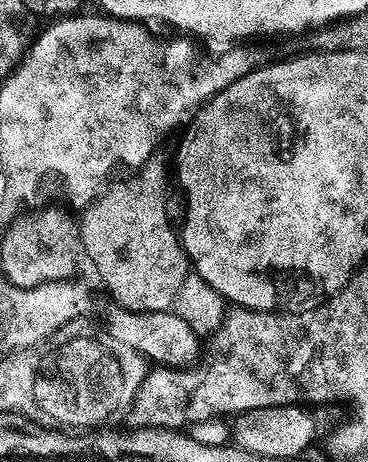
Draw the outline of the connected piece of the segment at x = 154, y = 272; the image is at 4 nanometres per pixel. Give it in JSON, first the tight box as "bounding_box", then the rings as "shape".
{"bounding_box":[79,158,191,312],"shape":[[[151,158],[146,164],[136,169],[135,174],[131,175],[133,177],[131,177],[130,180],[121,180],[118,184],[114,184],[114,182],[110,183],[108,187],[105,188],[104,192],[101,193],[95,201],[89,204],[79,216],[81,251],[84,259],[86,261],[89,259],[90,262],[93,263],[93,268],[97,271],[98,278],[105,283],[106,288],[109,290],[110,294],[113,295],[113,300],[117,303],[116,307],[127,312],[170,311],[175,302],[176,294],[179,293],[180,286],[183,285],[185,279],[191,276],[189,257],[185,254],[185,248],[181,244],[180,235],[175,231],[175,228],[169,225],[169,212],[165,209],[165,191],[169,188],[169,180],[171,184],[171,172],[170,169],[169,172],[165,169],[163,161],[157,159],[158,158]]]}

